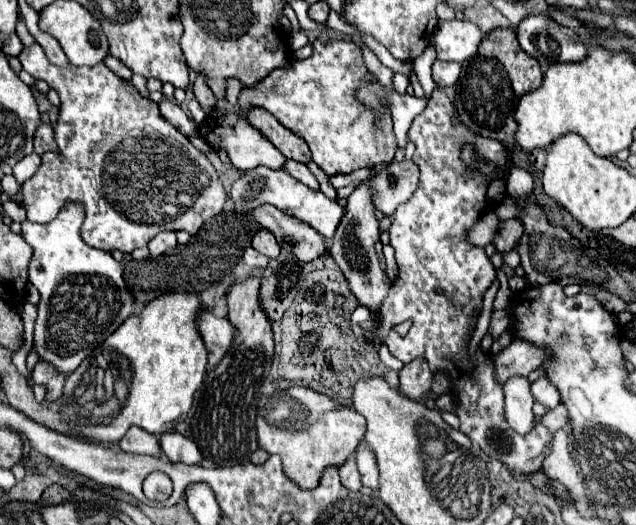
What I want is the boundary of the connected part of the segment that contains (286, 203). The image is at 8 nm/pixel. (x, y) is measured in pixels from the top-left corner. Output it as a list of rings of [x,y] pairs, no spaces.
[[[265,166],[253,168],[253,170],[245,172],[241,178],[237,178],[231,186],[229,198],[233,200],[233,210],[239,214],[251,214],[255,208],[259,208],[263,204],[271,204],[271,206],[307,222],[325,238],[333,238],[333,234],[339,226],[339,220],[343,218],[343,206],[329,200],[325,194],[313,192],[311,188],[303,186],[299,180],[295,180],[285,170],[271,170]]]

